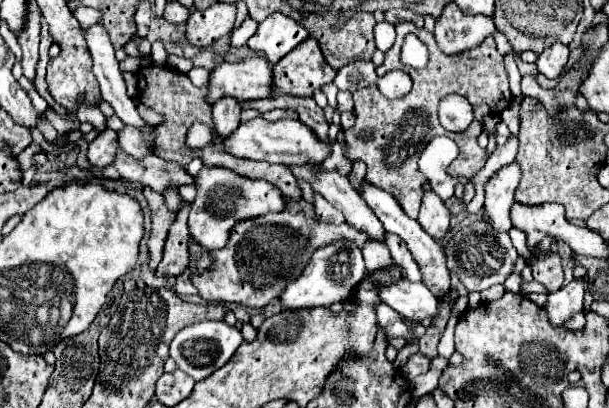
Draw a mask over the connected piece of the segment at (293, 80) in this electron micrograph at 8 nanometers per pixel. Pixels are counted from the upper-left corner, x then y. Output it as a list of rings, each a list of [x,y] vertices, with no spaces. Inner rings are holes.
[[[306,38],[274,66],[274,96],[312,96],[324,84],[334,82],[336,70],[326,64],[318,40]]]

